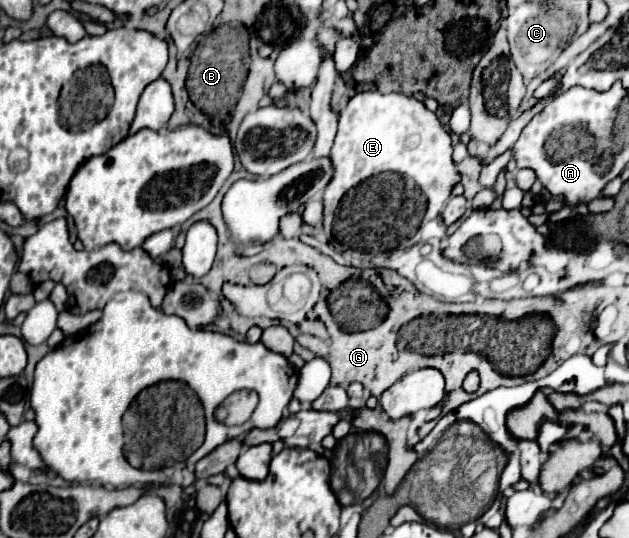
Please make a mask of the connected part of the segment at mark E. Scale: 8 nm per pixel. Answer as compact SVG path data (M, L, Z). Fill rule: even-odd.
M378 90L356 94L340 112L338 134L334 138L330 160L334 166L334 176L322 194L323 226L326 231L332 228L332 212L336 210L336 204L344 192L368 176L398 172L410 180L416 180L418 188L428 196L428 222L442 214L452 190L462 180L462 174L452 160L450 132L442 126L438 116L426 108L424 102L406 94L382 94Z

